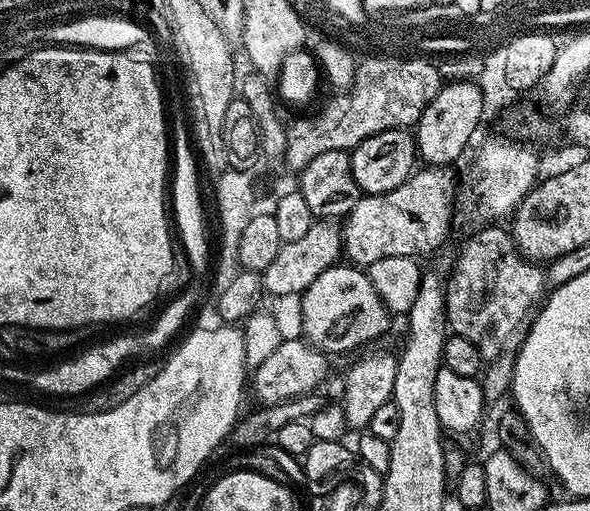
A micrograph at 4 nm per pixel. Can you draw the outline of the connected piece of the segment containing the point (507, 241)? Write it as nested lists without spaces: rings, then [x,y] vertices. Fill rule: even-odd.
[[[487,224],[476,229],[479,231],[460,248],[459,255],[455,258],[455,267],[451,270],[451,278],[449,274],[445,282],[447,325],[450,333],[465,336],[465,340],[474,344],[485,360],[504,357],[506,350],[503,349],[506,348],[507,341],[514,336],[515,330],[522,331],[528,325],[533,311],[540,305],[545,294],[544,267],[523,257],[515,246],[514,238],[501,227],[499,224]]]

